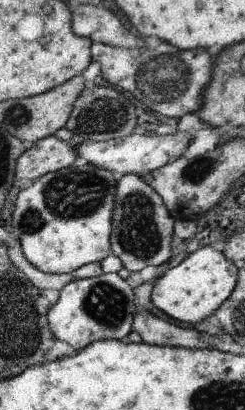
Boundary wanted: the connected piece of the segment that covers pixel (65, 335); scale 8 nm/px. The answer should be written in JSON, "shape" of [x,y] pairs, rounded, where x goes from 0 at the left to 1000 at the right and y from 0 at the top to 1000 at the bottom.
{"shape":[[[429,666],[404,676],[306,680],[306,685],[265,690],[233,710],[233,729],[184,759],[184,783],[192,783],[192,802],[216,817],[216,827],[241,827],[241,832],[290,841],[306,856],[322,856],[331,846],[347,846],[355,837],[380,837],[380,832],[437,832],[437,827],[502,832],[527,817],[527,807],[543,802],[551,763],[559,763],[559,744],[551,744],[551,724],[543,724],[527,690],[494,685],[469,666]]]}

